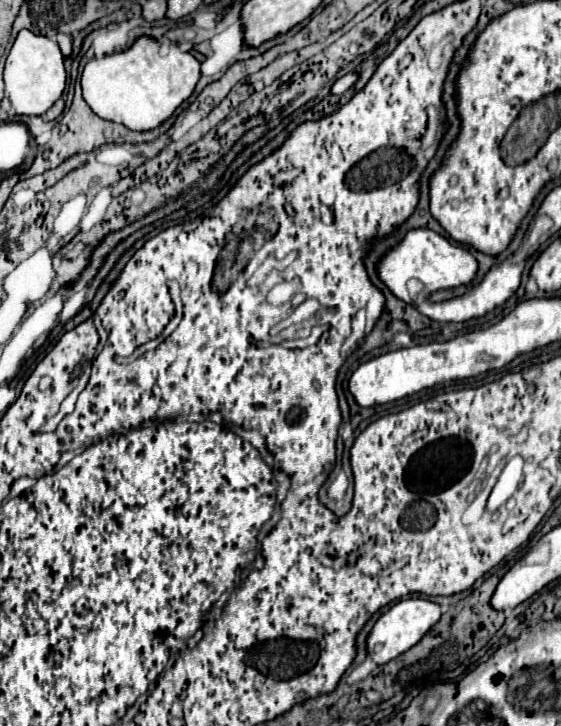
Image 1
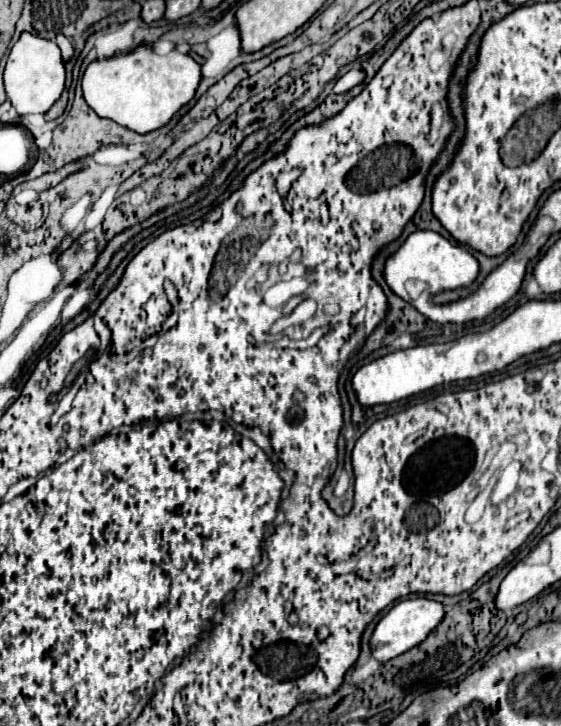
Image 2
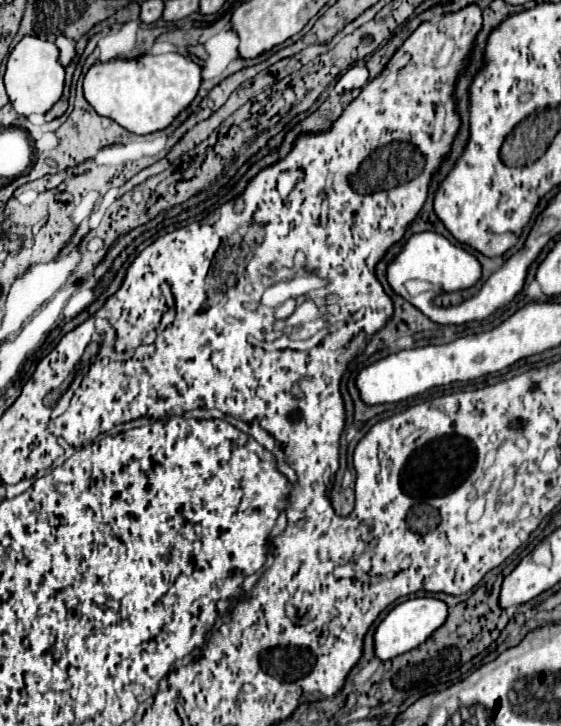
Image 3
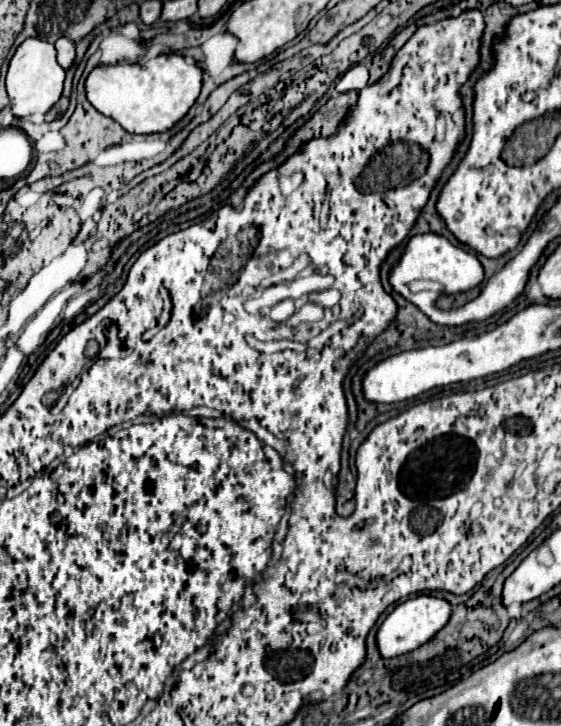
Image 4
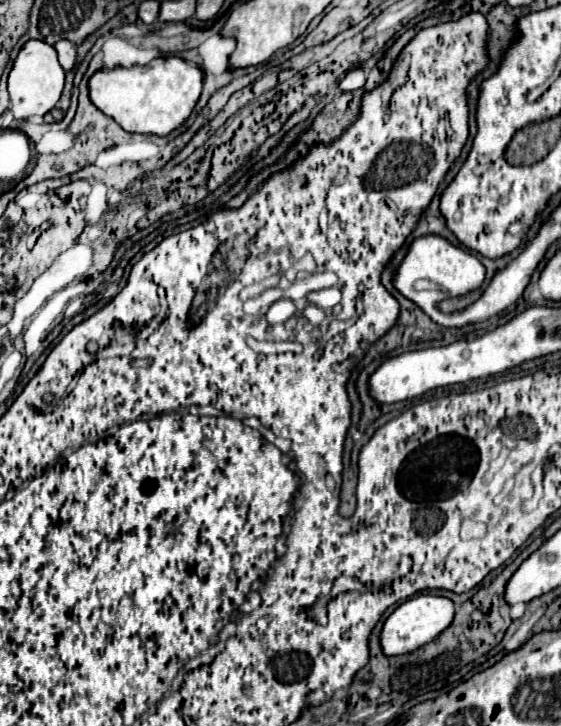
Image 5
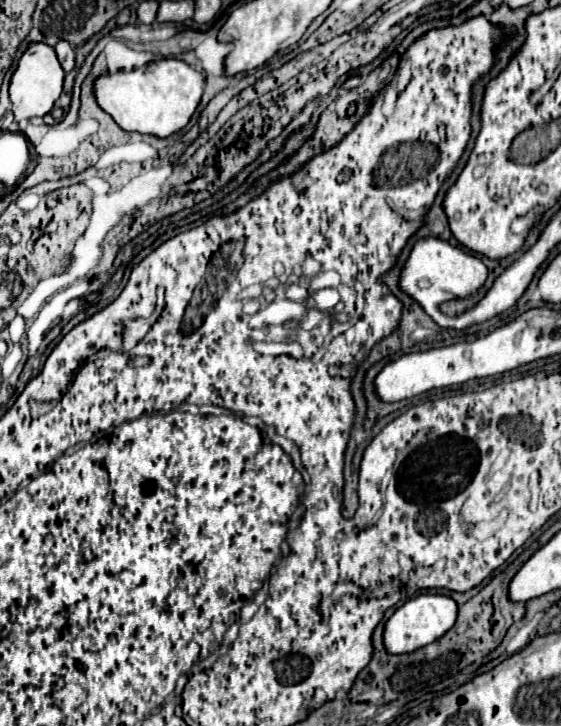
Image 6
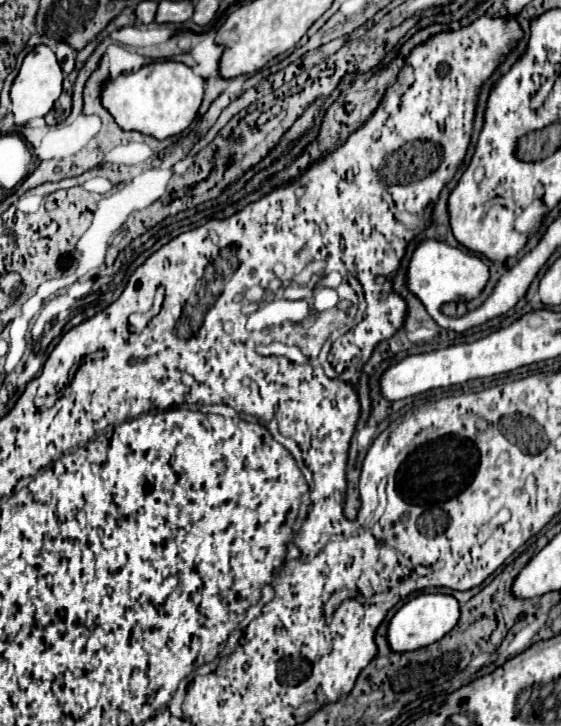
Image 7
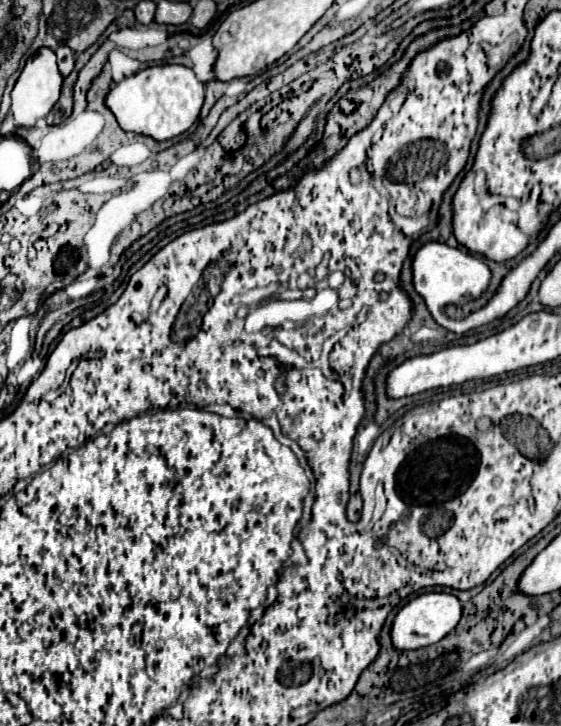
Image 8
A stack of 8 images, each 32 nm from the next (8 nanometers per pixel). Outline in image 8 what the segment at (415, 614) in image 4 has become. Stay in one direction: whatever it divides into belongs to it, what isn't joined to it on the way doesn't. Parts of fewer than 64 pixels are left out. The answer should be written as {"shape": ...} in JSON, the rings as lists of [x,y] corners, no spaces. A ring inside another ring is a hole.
{"shape":[[[446,592],[420,594],[416,598],[412,598],[406,606],[402,606],[400,612],[396,614],[396,618],[392,622],[392,628],[390,628],[392,646],[396,650],[416,650],[416,648],[436,644],[450,630],[456,628],[456,624],[460,620],[460,614],[462,614],[462,606],[460,606],[460,600],[456,596],[446,594]]]}

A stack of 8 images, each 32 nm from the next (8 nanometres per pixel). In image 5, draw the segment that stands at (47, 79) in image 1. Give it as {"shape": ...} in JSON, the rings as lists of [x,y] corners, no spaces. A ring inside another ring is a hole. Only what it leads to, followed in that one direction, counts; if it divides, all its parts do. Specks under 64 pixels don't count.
{"shape":[[[28,40],[20,48],[16,60],[12,62],[10,74],[8,74],[8,94],[10,94],[10,102],[12,102],[10,110],[12,110],[14,118],[24,120],[34,114],[44,116],[58,102],[58,98],[62,94],[62,86],[64,86],[64,70],[58,64],[54,46],[44,44],[42,40]]]}

